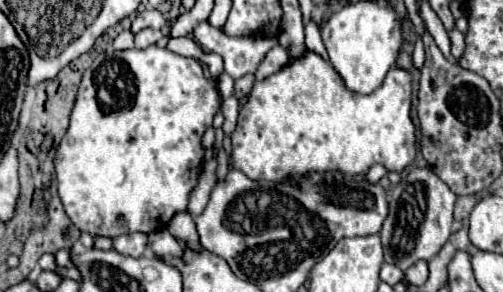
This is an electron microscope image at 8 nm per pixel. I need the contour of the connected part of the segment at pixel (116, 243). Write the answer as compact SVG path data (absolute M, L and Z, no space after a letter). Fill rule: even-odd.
M125 233L113 239L113 249L129 255L129 257L141 257L147 249L147 235L143 233Z

